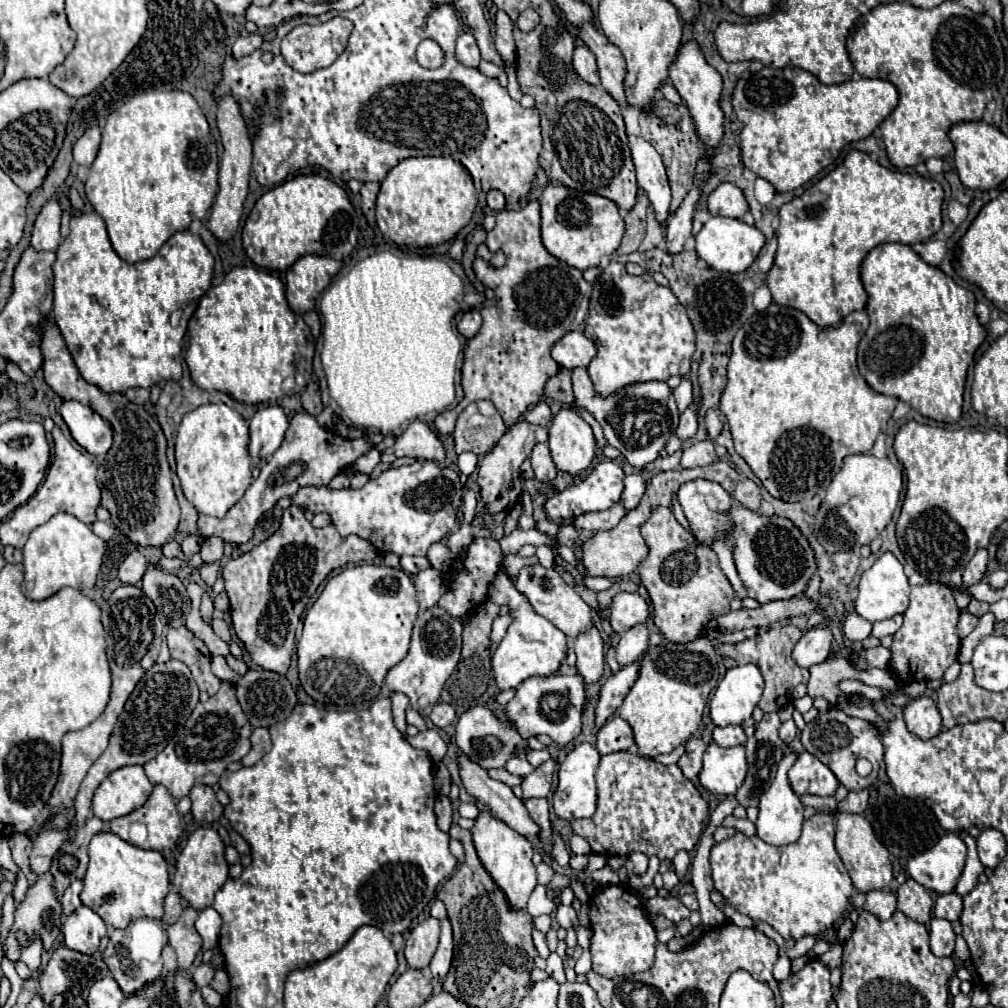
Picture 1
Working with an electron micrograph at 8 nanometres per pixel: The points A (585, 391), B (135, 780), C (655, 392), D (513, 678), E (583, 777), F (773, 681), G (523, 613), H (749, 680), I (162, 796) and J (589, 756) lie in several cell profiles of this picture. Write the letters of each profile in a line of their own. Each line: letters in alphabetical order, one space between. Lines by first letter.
A C
B
D G
E J
F
H
I

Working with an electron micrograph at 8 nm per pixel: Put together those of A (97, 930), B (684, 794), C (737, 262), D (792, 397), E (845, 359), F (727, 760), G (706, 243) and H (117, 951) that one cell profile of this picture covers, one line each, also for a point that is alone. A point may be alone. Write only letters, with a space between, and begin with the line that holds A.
A
B
C G
D E
F
H

